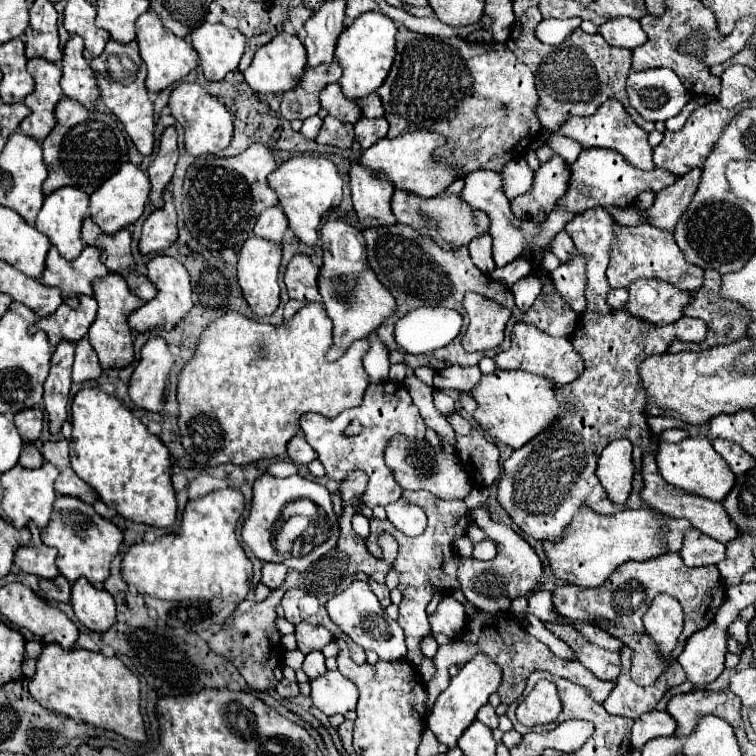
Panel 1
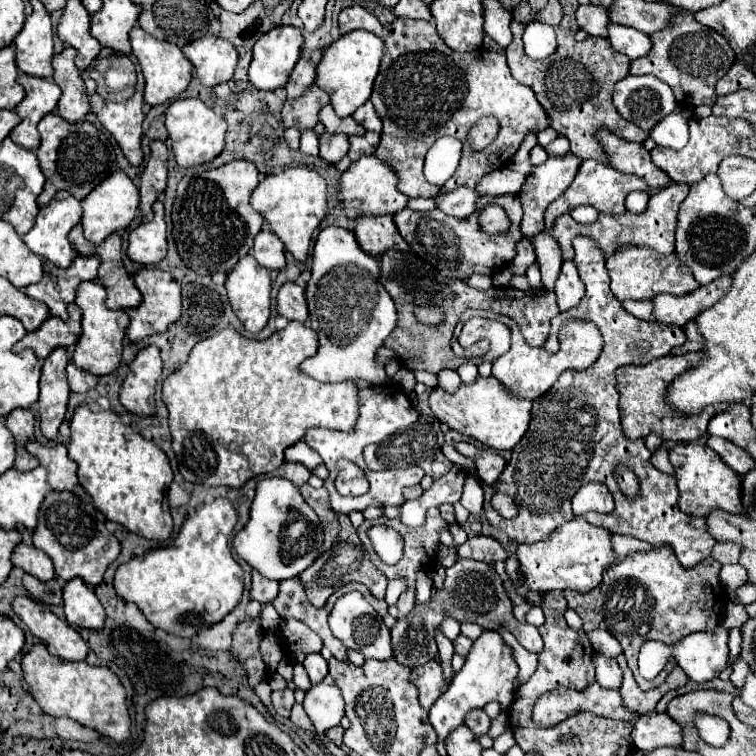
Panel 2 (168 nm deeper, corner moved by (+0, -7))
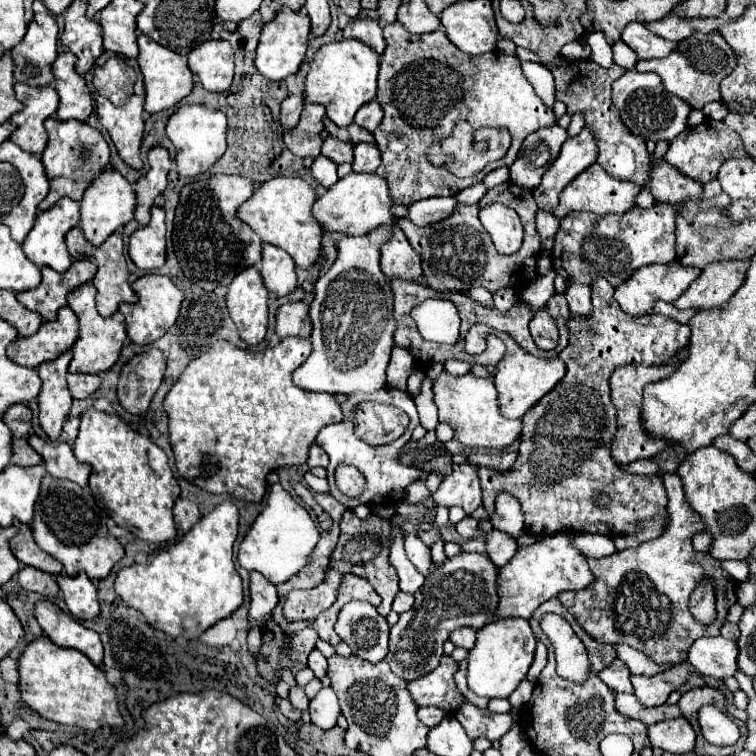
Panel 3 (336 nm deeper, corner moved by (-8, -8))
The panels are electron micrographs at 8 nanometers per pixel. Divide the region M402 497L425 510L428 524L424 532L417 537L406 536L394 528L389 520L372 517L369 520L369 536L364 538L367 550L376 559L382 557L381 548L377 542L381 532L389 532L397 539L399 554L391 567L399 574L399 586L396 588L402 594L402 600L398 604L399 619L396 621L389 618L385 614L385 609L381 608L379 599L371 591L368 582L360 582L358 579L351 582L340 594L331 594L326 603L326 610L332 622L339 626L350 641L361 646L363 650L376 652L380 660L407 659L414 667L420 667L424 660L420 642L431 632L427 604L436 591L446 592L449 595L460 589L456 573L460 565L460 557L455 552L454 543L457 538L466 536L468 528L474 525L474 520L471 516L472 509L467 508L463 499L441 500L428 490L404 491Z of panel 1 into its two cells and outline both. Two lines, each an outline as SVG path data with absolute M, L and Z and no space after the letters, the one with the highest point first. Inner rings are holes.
M428 490L404 491L404 500L409 503L418 504L425 510L428 524L422 534L417 537L410 537L403 534L389 520L381 520L372 517L369 520L370 533L364 538L367 550L376 559L382 557L381 548L377 542L381 532L389 532L399 546L399 554L391 567L399 574L399 586L397 590L402 594L399 607L399 619L397 623L403 629L405 645L407 646L406 659L414 667L420 667L424 655L420 650L420 642L425 635L430 634L431 628L428 622L427 604L432 600L436 591L446 592L447 595L460 589L457 581L457 567L460 565L460 557L455 552L455 540L461 536L466 536L467 530L474 525L471 516L472 509L467 508L463 499L441 500Z
M356 579L340 594L331 594L326 603L326 610L332 622L339 626L339 629L349 637L350 641L361 646L363 650L376 652L380 660L406 659L407 646L405 645L403 629L396 620L385 614L385 609L381 608L379 599L371 591L368 582L360 582Z

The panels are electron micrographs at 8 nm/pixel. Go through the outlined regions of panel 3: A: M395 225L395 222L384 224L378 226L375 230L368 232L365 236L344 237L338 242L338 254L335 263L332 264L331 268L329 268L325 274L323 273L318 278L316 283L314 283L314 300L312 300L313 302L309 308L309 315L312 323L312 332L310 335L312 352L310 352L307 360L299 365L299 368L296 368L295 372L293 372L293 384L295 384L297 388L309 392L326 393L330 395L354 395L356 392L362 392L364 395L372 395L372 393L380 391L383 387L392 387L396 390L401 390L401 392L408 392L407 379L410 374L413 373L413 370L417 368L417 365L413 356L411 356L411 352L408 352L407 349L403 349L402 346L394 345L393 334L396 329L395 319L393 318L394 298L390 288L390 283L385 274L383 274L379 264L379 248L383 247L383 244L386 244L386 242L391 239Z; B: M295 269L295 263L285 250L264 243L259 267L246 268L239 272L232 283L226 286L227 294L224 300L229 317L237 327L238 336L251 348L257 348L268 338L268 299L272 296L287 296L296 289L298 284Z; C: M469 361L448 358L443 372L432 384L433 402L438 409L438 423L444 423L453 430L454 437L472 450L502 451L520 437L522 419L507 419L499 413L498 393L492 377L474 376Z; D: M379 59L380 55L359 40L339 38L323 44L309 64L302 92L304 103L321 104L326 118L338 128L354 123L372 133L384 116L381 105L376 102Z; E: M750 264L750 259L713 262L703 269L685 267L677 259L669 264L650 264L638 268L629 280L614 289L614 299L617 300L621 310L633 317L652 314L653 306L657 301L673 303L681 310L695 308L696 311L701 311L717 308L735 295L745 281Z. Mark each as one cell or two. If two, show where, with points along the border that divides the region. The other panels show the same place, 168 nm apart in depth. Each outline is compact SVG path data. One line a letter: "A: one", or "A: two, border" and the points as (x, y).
A: two, border (394, 345), (390, 351), (385, 371), (386, 386)
B: two, border (259, 267), (263, 285), (271, 296)
C: two, border (444, 369), (456, 375), (467, 373), (469, 370)
D: two, border (375, 99), (367, 101), (354, 114), (354, 122)
E: two, border (702, 269), (700, 274), (680, 296), (671, 302)

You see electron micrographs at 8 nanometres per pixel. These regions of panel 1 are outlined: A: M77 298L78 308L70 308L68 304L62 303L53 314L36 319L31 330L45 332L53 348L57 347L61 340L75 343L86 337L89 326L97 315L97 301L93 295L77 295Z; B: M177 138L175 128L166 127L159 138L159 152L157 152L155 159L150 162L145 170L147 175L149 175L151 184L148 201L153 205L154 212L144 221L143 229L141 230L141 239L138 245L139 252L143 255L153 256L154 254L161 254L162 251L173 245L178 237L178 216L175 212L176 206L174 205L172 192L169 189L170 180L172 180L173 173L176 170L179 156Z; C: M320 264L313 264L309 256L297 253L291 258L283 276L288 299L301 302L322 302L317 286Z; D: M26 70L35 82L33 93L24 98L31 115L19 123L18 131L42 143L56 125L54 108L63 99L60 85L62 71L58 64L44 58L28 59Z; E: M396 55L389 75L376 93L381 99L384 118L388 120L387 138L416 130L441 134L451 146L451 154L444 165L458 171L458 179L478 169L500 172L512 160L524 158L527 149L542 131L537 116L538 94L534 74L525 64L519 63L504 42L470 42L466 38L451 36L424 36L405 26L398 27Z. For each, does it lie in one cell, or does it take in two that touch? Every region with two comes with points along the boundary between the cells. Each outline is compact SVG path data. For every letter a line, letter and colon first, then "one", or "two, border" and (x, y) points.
A: one
B: two, border (168, 188), (161, 194), (163, 205), (154, 209)
C: one
D: one
E: one

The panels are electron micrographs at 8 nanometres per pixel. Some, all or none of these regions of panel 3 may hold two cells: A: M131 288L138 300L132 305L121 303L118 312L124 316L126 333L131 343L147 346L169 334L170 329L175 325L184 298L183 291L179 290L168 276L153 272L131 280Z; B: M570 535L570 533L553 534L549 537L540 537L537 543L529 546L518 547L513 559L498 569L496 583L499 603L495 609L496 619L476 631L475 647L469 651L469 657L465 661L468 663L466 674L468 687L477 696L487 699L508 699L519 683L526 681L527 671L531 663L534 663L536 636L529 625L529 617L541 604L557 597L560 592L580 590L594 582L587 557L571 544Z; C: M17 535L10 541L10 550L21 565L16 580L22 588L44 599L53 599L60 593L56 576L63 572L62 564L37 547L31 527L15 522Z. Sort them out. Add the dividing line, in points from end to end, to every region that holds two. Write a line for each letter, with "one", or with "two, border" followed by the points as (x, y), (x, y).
A: one
B: two, border (496, 617), (515, 616), (523, 617), (527, 620)
C: two, border (21, 566), (23, 564), (32, 565), (47, 571), (55, 577)

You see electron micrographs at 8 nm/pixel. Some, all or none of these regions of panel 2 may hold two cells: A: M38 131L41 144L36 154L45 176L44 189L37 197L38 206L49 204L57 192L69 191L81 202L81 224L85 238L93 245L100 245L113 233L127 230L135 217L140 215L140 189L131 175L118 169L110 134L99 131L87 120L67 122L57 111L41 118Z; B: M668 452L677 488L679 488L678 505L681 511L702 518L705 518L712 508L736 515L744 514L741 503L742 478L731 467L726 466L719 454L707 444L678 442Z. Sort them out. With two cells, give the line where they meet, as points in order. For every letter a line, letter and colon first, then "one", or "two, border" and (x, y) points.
A: two, border (118, 169), (99, 184), (80, 201)
B: one

